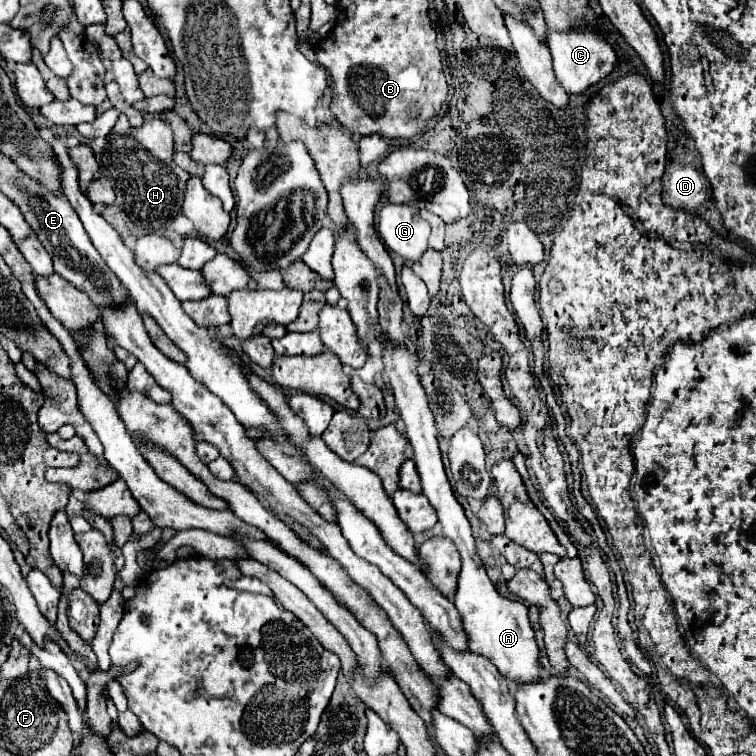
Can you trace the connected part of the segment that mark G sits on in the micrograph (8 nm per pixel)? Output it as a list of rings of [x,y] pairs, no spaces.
[[[386,203],[378,213],[378,237],[402,259],[418,261],[428,249],[430,225],[410,205]]]

